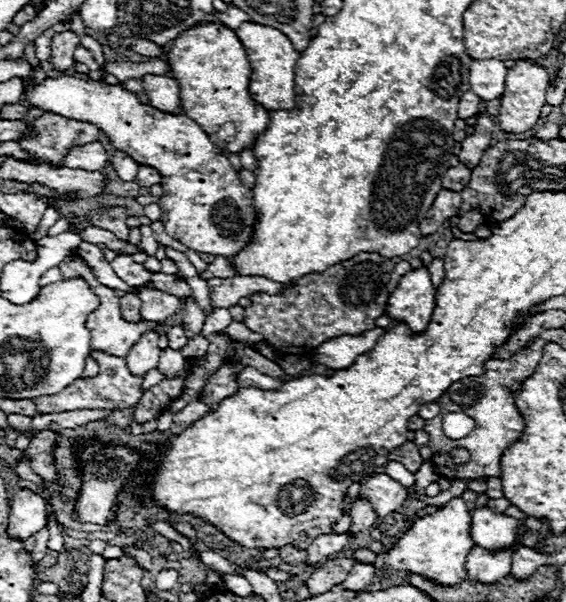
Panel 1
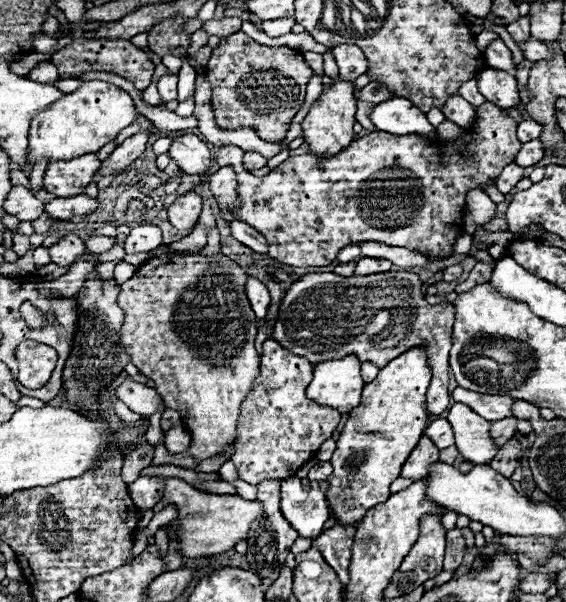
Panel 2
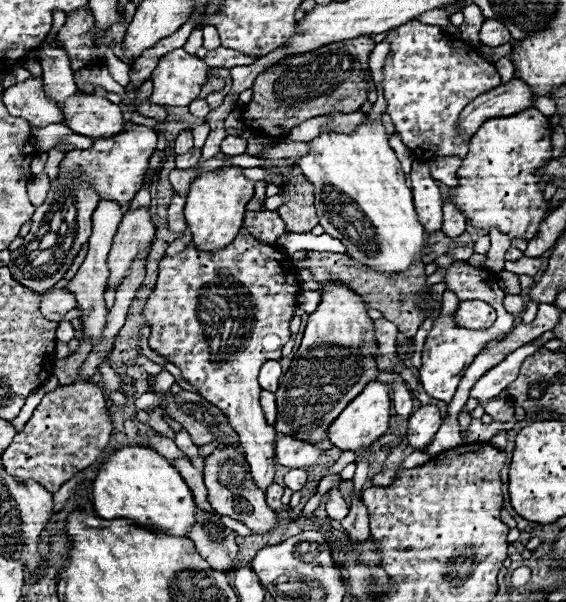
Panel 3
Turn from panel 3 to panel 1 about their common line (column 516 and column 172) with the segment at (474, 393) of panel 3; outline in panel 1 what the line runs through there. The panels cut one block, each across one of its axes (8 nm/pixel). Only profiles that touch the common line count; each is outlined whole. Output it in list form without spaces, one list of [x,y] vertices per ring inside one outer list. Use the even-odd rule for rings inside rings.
[[[166,348],[166,350],[160,352],[160,364],[158,364],[158,368],[160,368],[160,372],[164,376],[174,376],[174,374],[178,374],[178,370],[182,370],[184,362],[186,362],[186,358],[180,354],[180,350]]]

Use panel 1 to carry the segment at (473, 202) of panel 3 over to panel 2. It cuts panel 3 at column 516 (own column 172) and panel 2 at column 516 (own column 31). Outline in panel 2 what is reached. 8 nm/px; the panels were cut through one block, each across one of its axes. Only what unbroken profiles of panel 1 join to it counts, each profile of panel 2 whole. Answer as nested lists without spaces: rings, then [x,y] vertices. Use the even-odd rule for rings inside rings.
[[[492,68],[484,70],[478,76],[478,90],[488,102],[500,108],[512,108],[520,102],[516,78],[502,70],[492,70]]]

